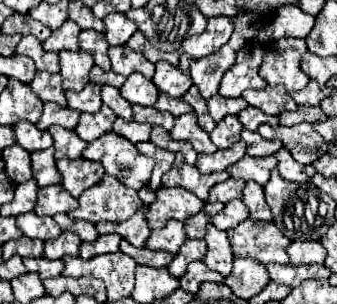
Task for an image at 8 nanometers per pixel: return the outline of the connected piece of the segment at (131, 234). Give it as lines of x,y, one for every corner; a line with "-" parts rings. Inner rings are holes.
144,206
142,210
138,210
138,212
136,212
130,220
126,220
126,222
98,222
98,224
96,224
96,230
98,230
98,234
116,232
116,234
120,234
124,240
128,240
132,246
142,248
144,242
146,242
146,238
150,236
150,228
148,228
148,224
146,224
146,220
144,220
144,210
146,210
146,206

